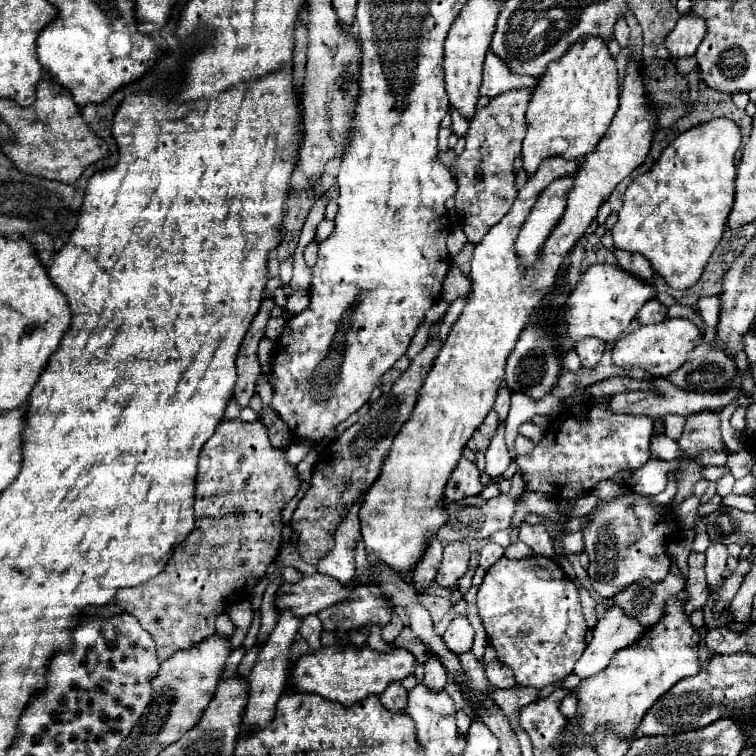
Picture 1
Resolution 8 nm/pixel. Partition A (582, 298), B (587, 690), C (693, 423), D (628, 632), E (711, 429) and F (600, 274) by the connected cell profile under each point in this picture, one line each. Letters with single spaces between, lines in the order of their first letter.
A F
B
C E
D

